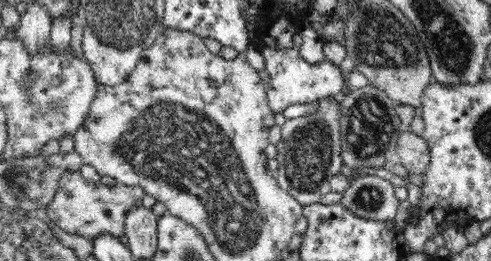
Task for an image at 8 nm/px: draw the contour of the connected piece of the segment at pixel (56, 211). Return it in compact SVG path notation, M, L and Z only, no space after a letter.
M64 173L56 194L47 206L47 216L55 226L59 226L68 234L80 234L91 241L102 232L120 237L125 234L126 212L130 210L130 206L141 202L145 193L143 188L136 186L109 186L90 182L81 173Z

